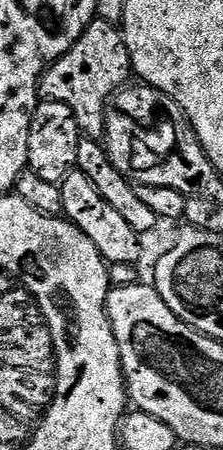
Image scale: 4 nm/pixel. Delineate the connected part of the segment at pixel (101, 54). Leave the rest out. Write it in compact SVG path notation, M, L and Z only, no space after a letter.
M95 18L88 29L43 74L38 90L43 100L60 101L72 109L78 122L78 130L86 137L98 137L103 134L106 125L106 104L119 87L131 78L132 68L128 45L121 30L115 24Z

